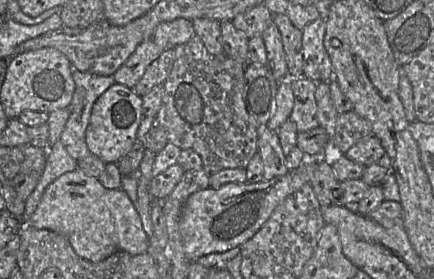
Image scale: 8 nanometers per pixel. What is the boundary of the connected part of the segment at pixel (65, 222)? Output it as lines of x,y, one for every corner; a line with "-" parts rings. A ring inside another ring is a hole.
80,168
61,175
46,188
29,224
63,234
79,257
93,263
118,251
139,255
149,246
140,216
127,193
121,188
105,188
98,178
86,175

